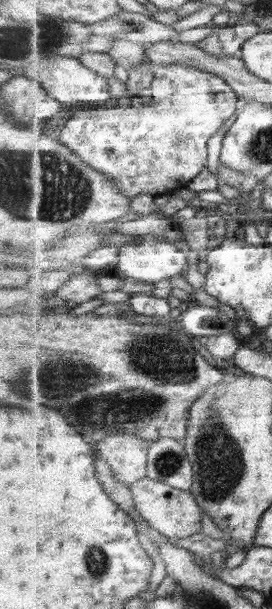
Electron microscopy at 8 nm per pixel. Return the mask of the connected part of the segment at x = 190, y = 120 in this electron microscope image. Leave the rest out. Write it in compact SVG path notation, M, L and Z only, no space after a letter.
M162 65L154 80L151 103L142 108L131 108L131 97L127 95L124 101L110 97L104 104L85 104L85 110L80 110L68 122L60 122L62 130L54 135L88 166L96 168L100 174L106 174L124 196L133 199L140 194L169 195L188 186L190 180L194 180L206 168L208 140L232 116L238 115L241 104L231 84L224 77L216 76L216 73L190 65Z

